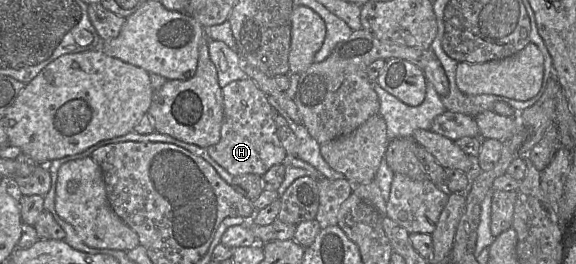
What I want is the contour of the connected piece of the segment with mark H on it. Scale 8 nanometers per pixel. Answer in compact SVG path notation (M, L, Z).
M251 78L230 82L222 88L224 119L217 144L207 148L208 154L233 177L244 174L263 176L273 165L285 164L286 151L278 135L273 108L266 94Z

